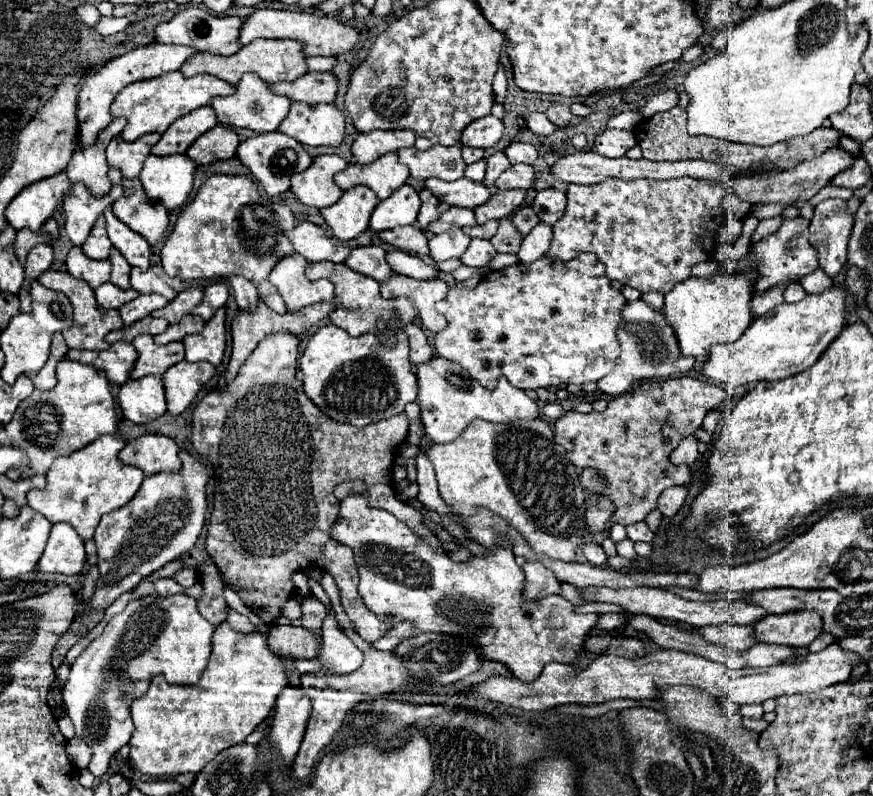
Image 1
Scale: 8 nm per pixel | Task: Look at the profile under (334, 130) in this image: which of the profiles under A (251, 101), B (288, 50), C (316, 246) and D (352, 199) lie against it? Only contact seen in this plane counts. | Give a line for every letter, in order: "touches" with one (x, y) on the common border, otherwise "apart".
A: touches (285, 117)
B: apart
C: apart
D: apart

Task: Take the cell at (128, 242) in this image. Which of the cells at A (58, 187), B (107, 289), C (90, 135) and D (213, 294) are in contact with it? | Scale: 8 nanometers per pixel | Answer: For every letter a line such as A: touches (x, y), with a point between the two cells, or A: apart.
A: apart
B: apart
C: apart
D: apart

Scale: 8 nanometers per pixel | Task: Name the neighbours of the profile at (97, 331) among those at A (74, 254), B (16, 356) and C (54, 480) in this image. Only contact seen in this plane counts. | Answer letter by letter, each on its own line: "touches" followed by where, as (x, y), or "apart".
A: touches (80, 279)
B: touches (66, 297)
C: apart

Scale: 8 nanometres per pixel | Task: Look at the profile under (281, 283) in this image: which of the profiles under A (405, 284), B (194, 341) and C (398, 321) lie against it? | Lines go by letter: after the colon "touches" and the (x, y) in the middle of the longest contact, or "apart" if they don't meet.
A: apart
B: apart
C: touches (319, 279)

